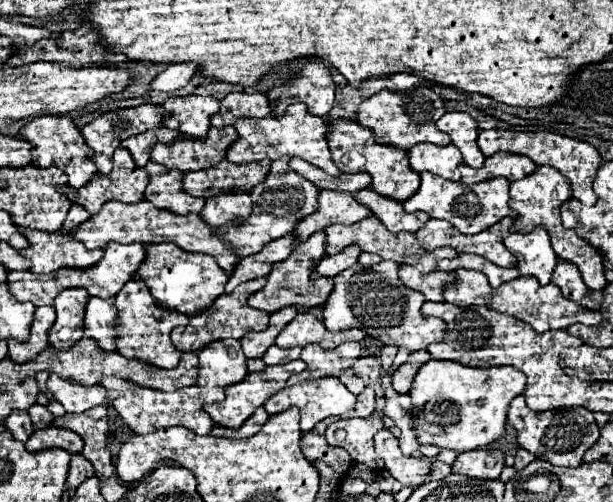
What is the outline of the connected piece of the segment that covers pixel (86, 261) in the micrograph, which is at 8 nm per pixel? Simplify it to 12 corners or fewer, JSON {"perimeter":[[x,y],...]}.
{"perimeter":[[19,231],[33,273],[83,269],[103,257],[63,233]]}

